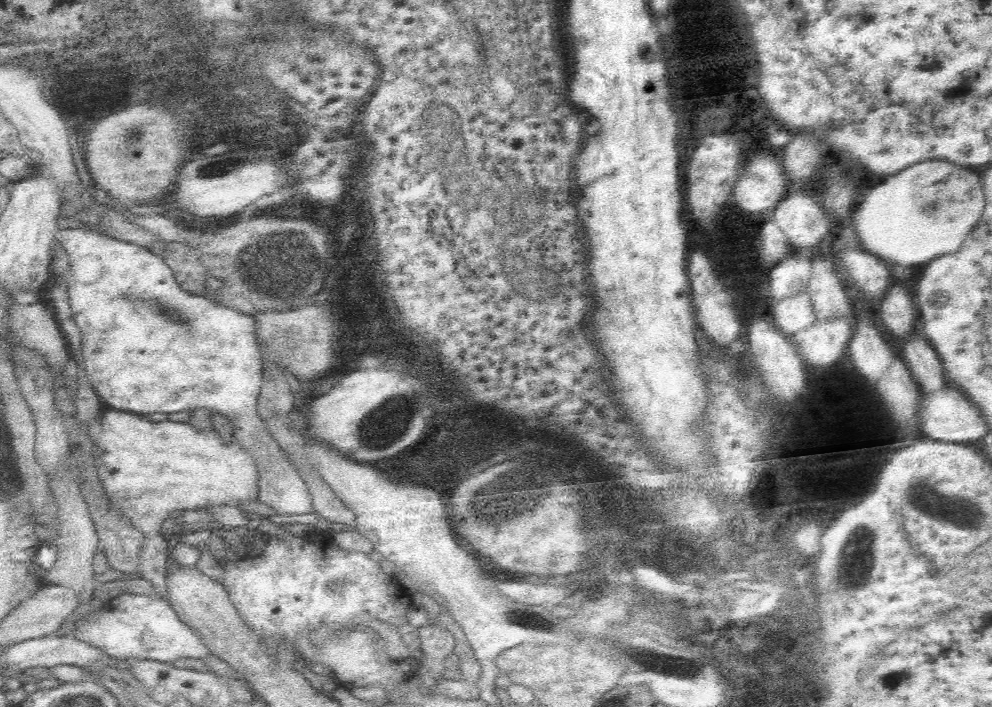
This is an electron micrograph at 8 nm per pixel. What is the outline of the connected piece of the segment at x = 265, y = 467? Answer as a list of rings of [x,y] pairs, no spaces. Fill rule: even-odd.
[[[60,228],[56,235],[56,244],[62,246],[67,252],[69,265],[62,276],[67,280],[67,295],[69,298],[70,308],[73,312],[73,319],[80,330],[81,353],[85,365],[85,377],[90,382],[91,387],[98,396],[110,404],[112,408],[119,411],[138,412],[138,414],[154,414],[154,412],[164,412],[164,414],[172,414],[172,412],[182,412],[182,410],[210,410],[210,412],[218,412],[224,414],[234,430],[234,440],[254,456],[257,466],[257,499],[262,505],[270,506],[275,510],[276,514],[281,515],[305,515],[312,511],[311,496],[307,489],[307,484],[303,481],[301,474],[297,468],[292,465],[289,456],[278,446],[278,442],[272,438],[272,434],[268,432],[268,428],[264,428],[264,421],[257,411],[257,398],[262,382],[263,364],[260,352],[258,352],[259,341],[257,333],[254,334],[254,316],[246,316],[240,314],[232,308],[222,308],[219,304],[212,302],[208,296],[196,296],[196,294],[188,294],[184,292],[182,287],[178,286],[178,281],[172,272],[172,269],[165,263],[162,257],[156,256],[150,249],[130,244],[126,241],[116,240],[110,236],[106,236],[98,229],[84,230],[80,228]]]

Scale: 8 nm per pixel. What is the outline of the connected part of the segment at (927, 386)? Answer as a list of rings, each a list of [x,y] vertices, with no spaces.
[[[922,335],[920,338],[914,336],[908,342],[904,342],[902,360],[906,362],[912,378],[920,382],[922,392],[932,394],[944,388],[945,370],[942,361],[938,358],[936,351],[928,346],[928,342]]]

